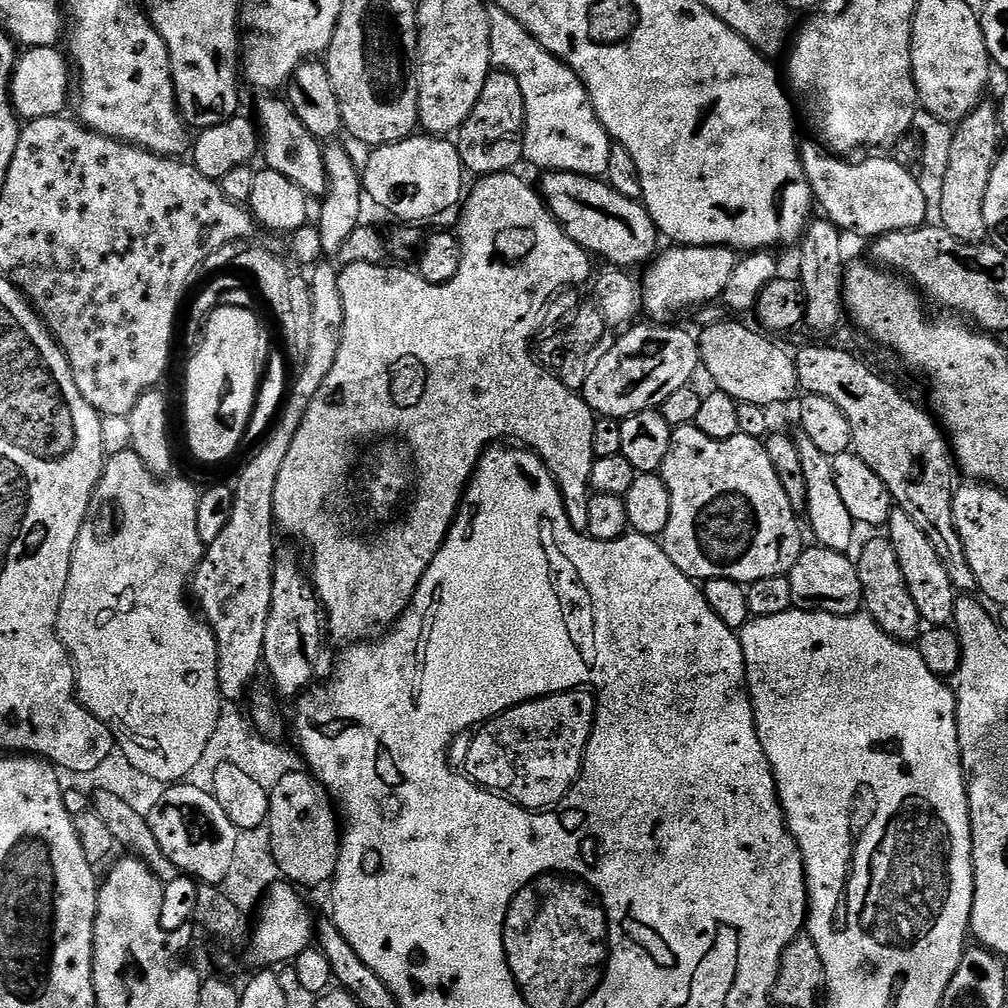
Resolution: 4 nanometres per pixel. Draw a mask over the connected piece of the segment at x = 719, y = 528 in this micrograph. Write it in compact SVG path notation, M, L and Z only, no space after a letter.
M684 424L681 428L673 428L670 438L670 450L666 450L666 458L662 462L660 477L666 482L666 490L670 490L670 522L662 537L664 553L682 570L682 574L691 580L703 582L714 578L726 578L745 586L758 582L762 578L787 576L792 571L794 562L798 562L800 553L806 547L806 541L800 537L798 513L790 506L790 498L786 498L786 490L782 490L782 482L778 482L778 474L774 474L774 465L770 462L770 454L766 454L763 443L757 437L737 434L725 440L707 437L695 424Z

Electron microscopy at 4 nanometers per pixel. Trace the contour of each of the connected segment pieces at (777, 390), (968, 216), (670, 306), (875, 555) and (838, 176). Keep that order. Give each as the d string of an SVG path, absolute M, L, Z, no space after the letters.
M728 322L705 327L698 336L700 363L706 370L710 370L717 389L734 401L756 404L760 408L784 404L798 392L794 359L790 352L788 354L786 349L779 348L772 341L775 339L753 328Z
M981 102L976 109L955 125L954 143L950 146L950 166L946 166L946 174L939 181L940 184L940 220L939 223L954 238L958 238L963 244L978 244L987 237L986 214L984 203L986 202L986 186L990 186L990 174L996 165L996 158L1002 151L1000 139L1000 110L995 103Z
M668 246L659 253L643 269L642 277L643 289L643 311L649 312L651 319L656 322L672 322L679 312L684 312L687 308L695 309L697 306L711 305L723 297L726 290L726 282L730 274L734 271L734 266L738 259L737 253L733 249L723 246Z
M876 534L860 548L860 557L854 563L858 570L858 578L864 587L864 603L867 615L890 638L901 642L912 642L922 631L922 621L918 614L918 606L914 606L914 598L910 598L910 590L906 586L906 578L902 578L902 566L898 566L898 554L894 554L894 546L887 535Z
M804 144L799 145L800 161L804 167L804 173L808 179L808 184L812 188L815 203L820 208L823 215L841 233L853 232L856 236L868 236L875 238L885 236L887 232L897 232L898 230L914 230L923 228L929 223L928 220L928 196L924 193L924 188L919 179L911 176L908 166L902 166L896 160L884 156L888 154L872 154L869 160L860 160L857 164L851 164L851 159L841 158L836 154L820 156L821 145Z

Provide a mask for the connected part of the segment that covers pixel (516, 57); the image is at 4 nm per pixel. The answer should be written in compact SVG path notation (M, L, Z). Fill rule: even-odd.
M493 7L488 17L493 65L518 78L518 86L522 86L524 160L537 164L540 170L603 177L614 142L602 122L598 122L598 114L594 114L594 106L578 74L547 52L506 10Z

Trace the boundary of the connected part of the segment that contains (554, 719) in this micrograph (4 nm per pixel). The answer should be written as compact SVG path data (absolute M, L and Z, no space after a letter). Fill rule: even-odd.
M583 689L529 700L479 727L473 735L464 763L465 775L481 788L504 795L529 811L547 810L563 798L579 776L585 747L588 745L595 720L595 695Z

